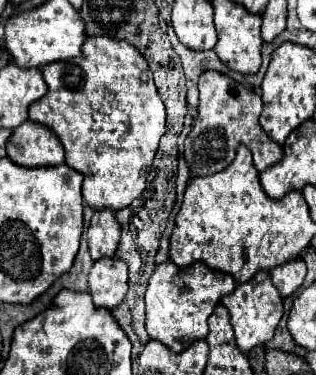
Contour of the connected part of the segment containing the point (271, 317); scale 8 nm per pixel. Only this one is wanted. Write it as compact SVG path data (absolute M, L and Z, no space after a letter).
M258 271L250 281L238 283L236 291L230 295L224 295L220 301L228 313L230 313L230 323L236 333L236 345L240 347L242 353L248 353L256 345L264 345L268 339L272 339L278 321L282 319L282 297L278 289L272 285L270 273L268 271Z

